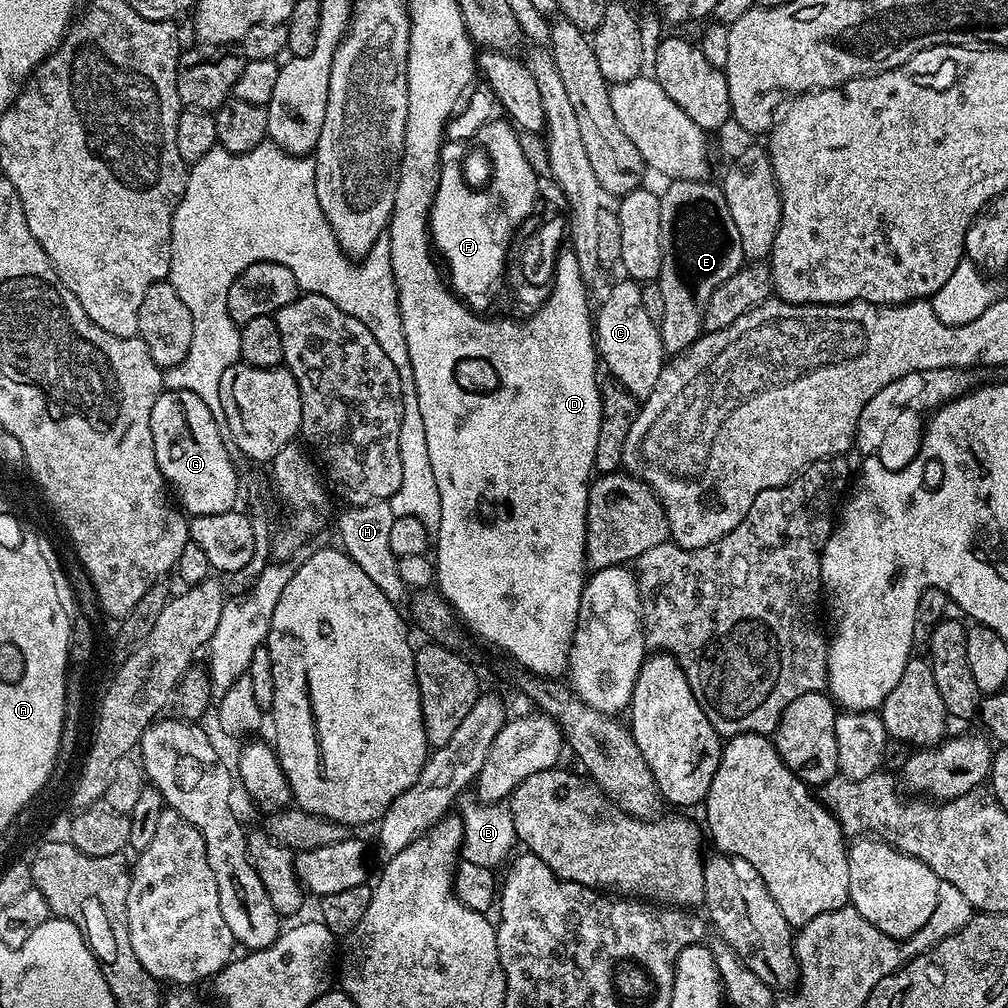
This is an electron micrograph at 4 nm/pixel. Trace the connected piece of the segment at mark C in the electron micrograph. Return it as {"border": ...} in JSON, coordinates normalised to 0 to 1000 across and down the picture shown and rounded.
{"border":[[[615,276],[615,279],[604,288],[595,302],[595,307],[589,310],[589,336],[591,348],[596,362],[604,365],[606,376],[615,380],[618,385],[625,387],[632,398],[638,399],[649,387],[653,380],[653,371],[657,371],[661,360],[661,350],[657,343],[657,335],[652,318],[641,312],[641,303],[637,301],[637,285],[626,276]]]}

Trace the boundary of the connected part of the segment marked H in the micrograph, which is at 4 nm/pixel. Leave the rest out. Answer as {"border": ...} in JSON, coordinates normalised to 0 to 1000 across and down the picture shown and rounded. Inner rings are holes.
{"border":[[[376,496],[370,500],[345,502],[340,506],[342,508],[337,512],[336,543],[345,549],[347,555],[355,558],[355,562],[359,562],[363,573],[367,573],[367,577],[371,577],[371,581],[375,581],[375,585],[379,585],[379,589],[383,589],[389,599],[400,600],[403,584],[395,569],[395,553],[387,542],[387,526],[394,514],[389,508],[388,499]]]}

